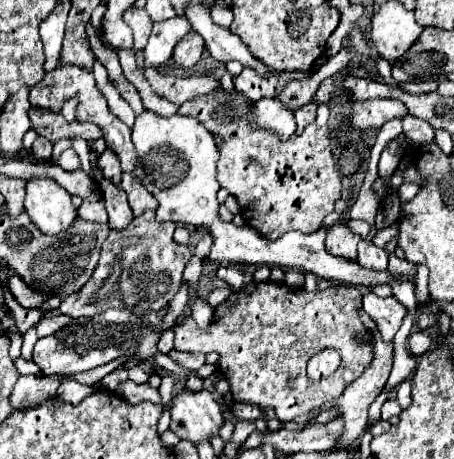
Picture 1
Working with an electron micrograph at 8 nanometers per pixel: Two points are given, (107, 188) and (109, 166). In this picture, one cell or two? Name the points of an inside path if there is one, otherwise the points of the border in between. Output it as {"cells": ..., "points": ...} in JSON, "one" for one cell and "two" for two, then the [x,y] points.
{"cells":"two","points":[[98,156],[96,166],[98,166],[98,168],[100,169],[101,177],[103,179],[109,180],[110,182],[113,182],[114,184],[120,185]]}

